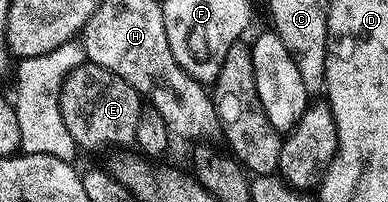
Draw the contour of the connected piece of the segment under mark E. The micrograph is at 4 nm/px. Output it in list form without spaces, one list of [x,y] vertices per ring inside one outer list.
[[[86,61],[75,68],[64,80],[60,93],[61,116],[72,134],[73,141],[84,152],[99,151],[102,147],[127,147],[140,138],[139,114],[143,107],[139,104],[140,92],[133,89],[117,73],[101,65]]]

